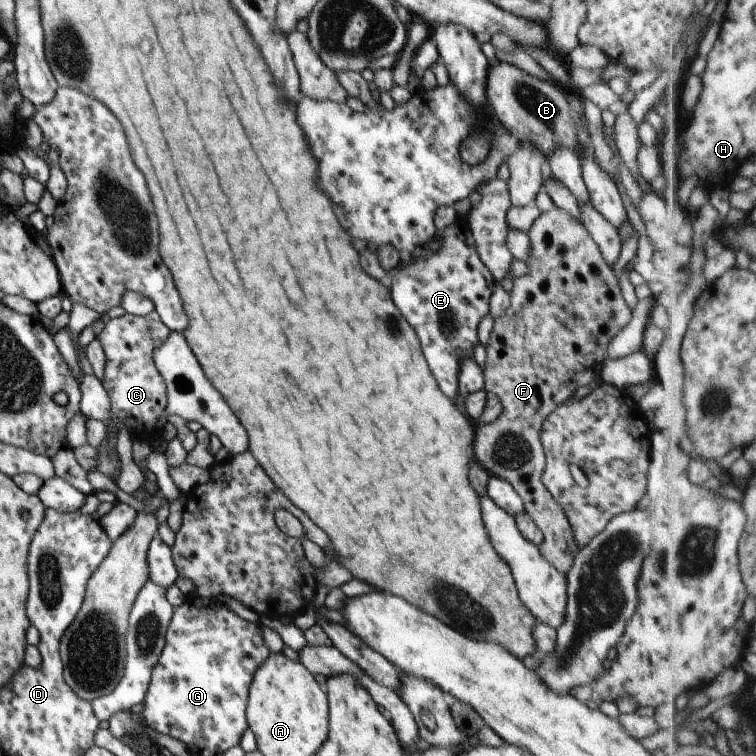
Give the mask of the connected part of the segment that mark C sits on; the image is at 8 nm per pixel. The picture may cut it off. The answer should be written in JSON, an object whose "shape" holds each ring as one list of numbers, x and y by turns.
{"shape":[[154,310,146,316,130,313,105,322,97,339,105,354,104,388,110,400,110,422,116,428,126,428,151,447,169,434,168,428,158,428,158,420,165,417,167,386,154,364,154,350,162,346,171,330]]}

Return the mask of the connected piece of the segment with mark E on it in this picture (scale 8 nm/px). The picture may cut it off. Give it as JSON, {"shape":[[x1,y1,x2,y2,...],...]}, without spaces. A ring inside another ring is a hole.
{"shape":[[455,220,453,226,436,230,435,234,441,242,439,250,426,251,434,236,424,247,402,255,409,264,392,268,388,280,392,300,417,334,440,390,454,401,458,398,460,362,464,356,473,356,479,342,478,327,489,313,495,278,480,258,469,226,462,228]]}

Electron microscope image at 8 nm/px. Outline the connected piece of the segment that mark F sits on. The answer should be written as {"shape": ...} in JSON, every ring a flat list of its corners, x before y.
{"shape":[[555,207,540,212,534,224,526,231,530,236,528,272,516,277,512,283,510,308,493,320,492,332,486,344,487,358,484,364,484,389,498,396,504,410,498,420,490,424,478,422,474,426,473,458,492,477,507,480,523,498,525,511,543,534,539,550,548,563,566,575,579,551,574,533,562,507,542,484,545,454,540,434,546,418,572,397,578,388,578,372,590,369,594,378,605,361,608,344,630,322,632,312,622,297,619,281,612,267,604,260,598,244,581,220,576,220,562,208]]}

